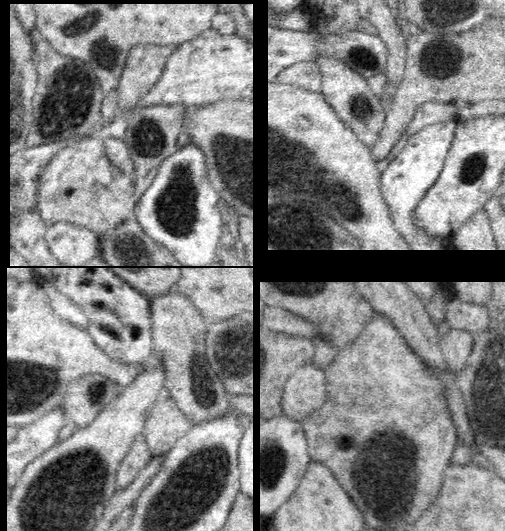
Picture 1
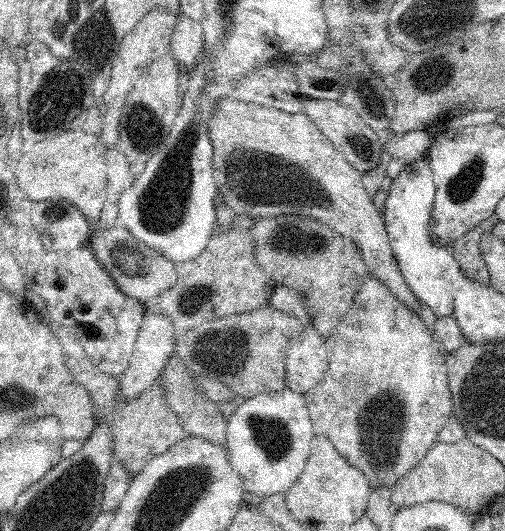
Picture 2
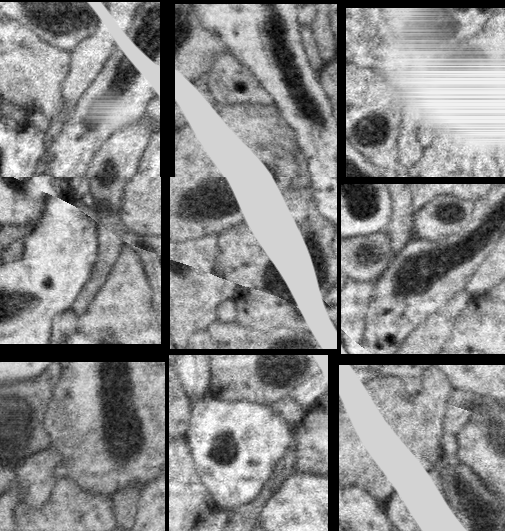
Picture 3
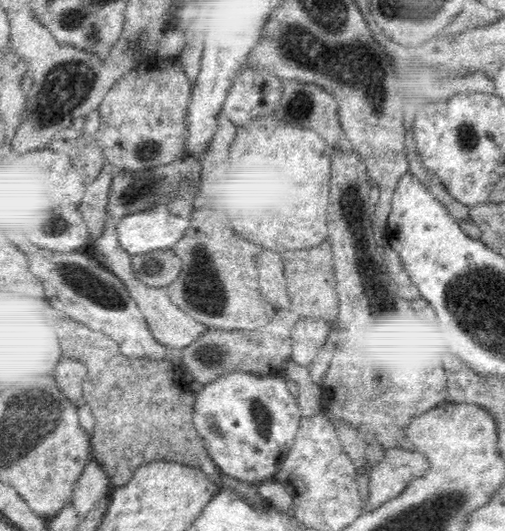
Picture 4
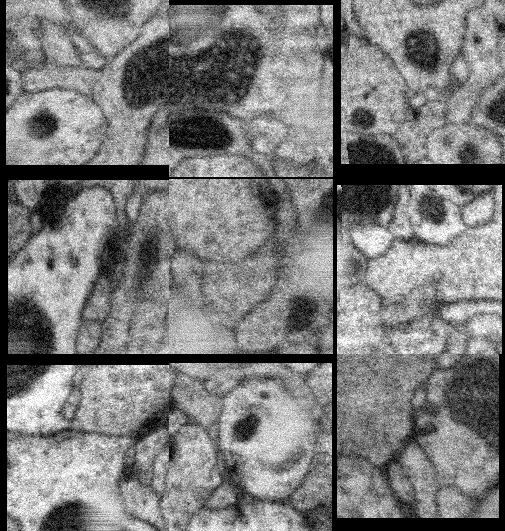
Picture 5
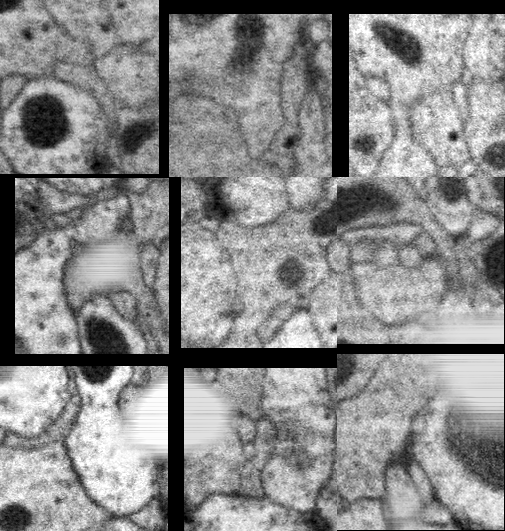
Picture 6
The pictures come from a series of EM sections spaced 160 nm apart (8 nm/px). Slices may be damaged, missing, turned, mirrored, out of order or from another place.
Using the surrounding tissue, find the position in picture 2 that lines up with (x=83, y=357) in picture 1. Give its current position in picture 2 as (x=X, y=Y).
(x=70, y=365)

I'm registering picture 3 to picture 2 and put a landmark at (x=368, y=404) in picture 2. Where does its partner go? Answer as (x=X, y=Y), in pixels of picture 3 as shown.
(x=132, y=427)

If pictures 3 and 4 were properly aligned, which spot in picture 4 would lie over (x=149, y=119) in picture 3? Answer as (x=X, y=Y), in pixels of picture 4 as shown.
(x=322, y=109)

